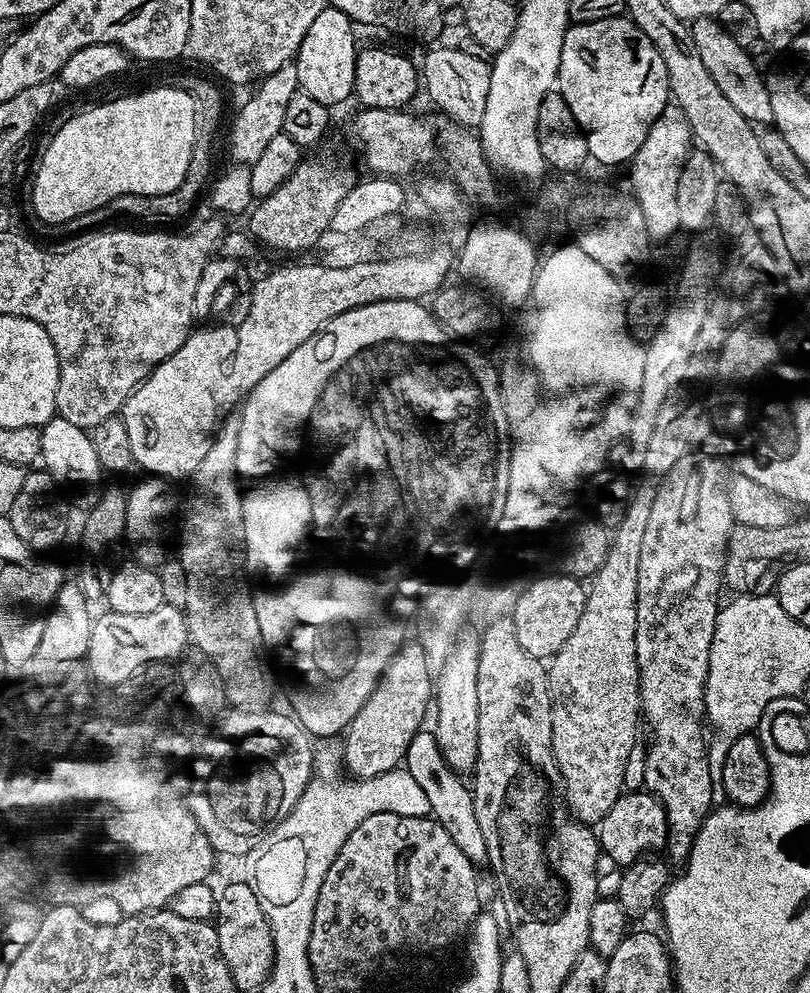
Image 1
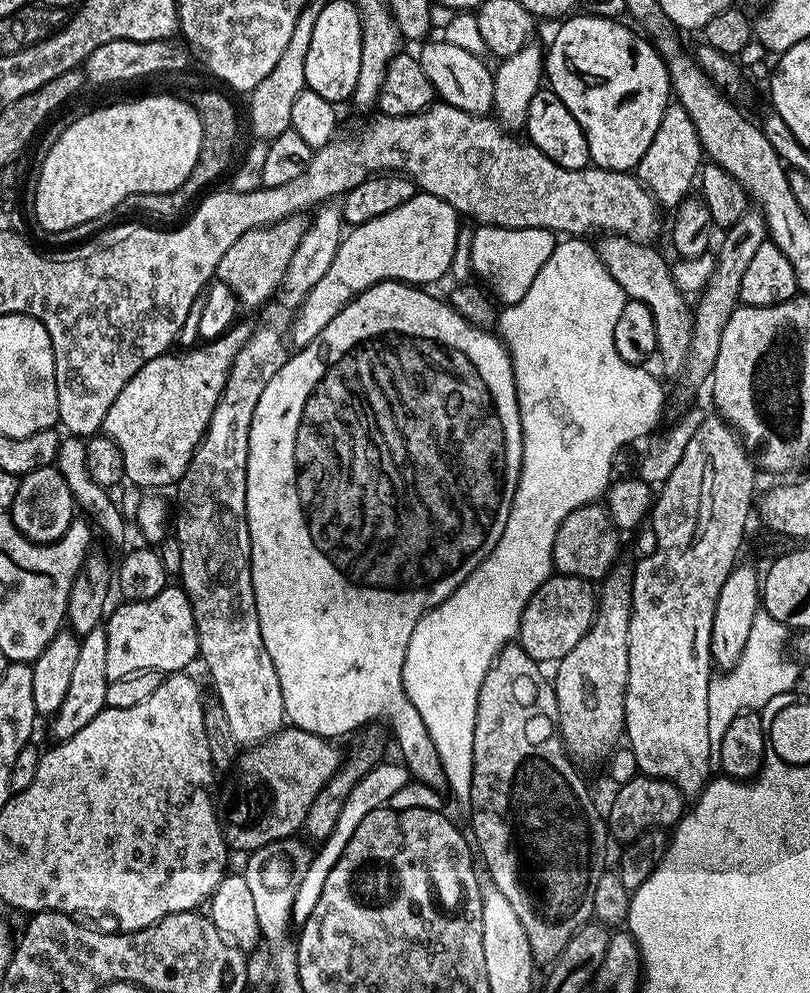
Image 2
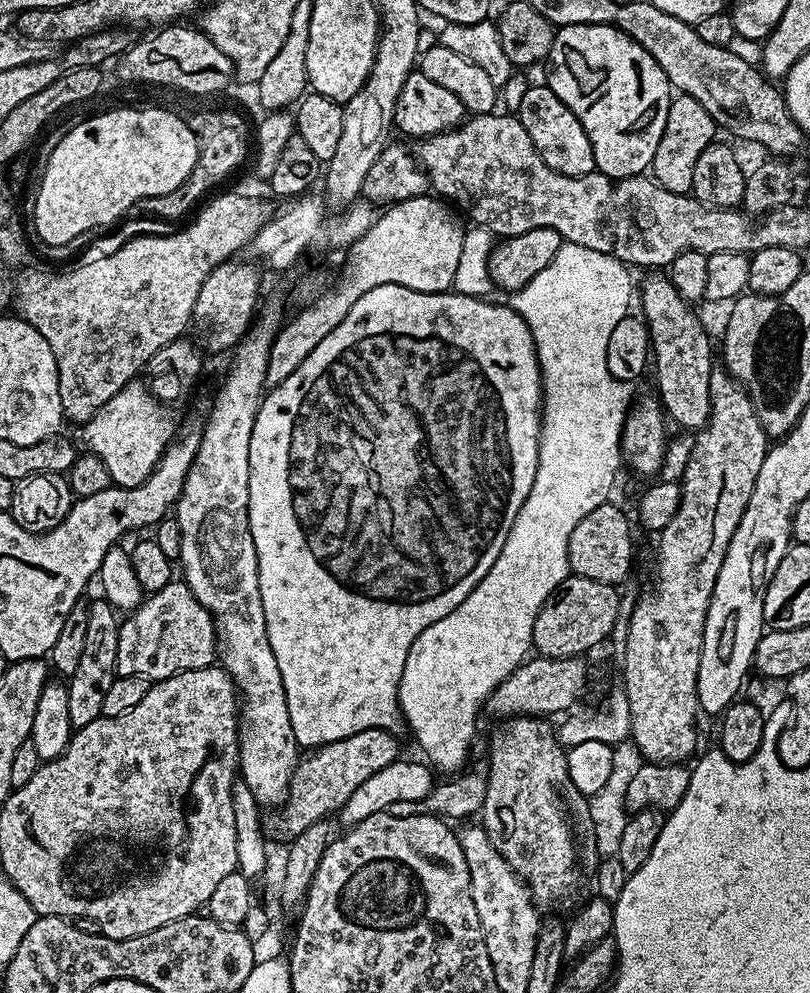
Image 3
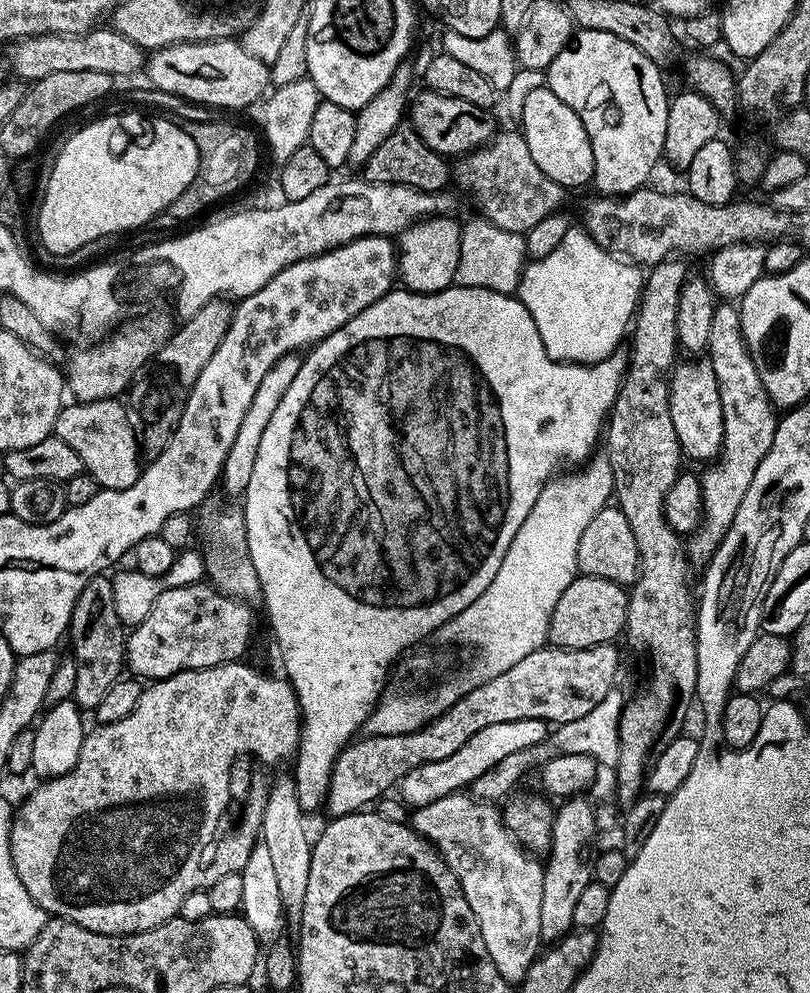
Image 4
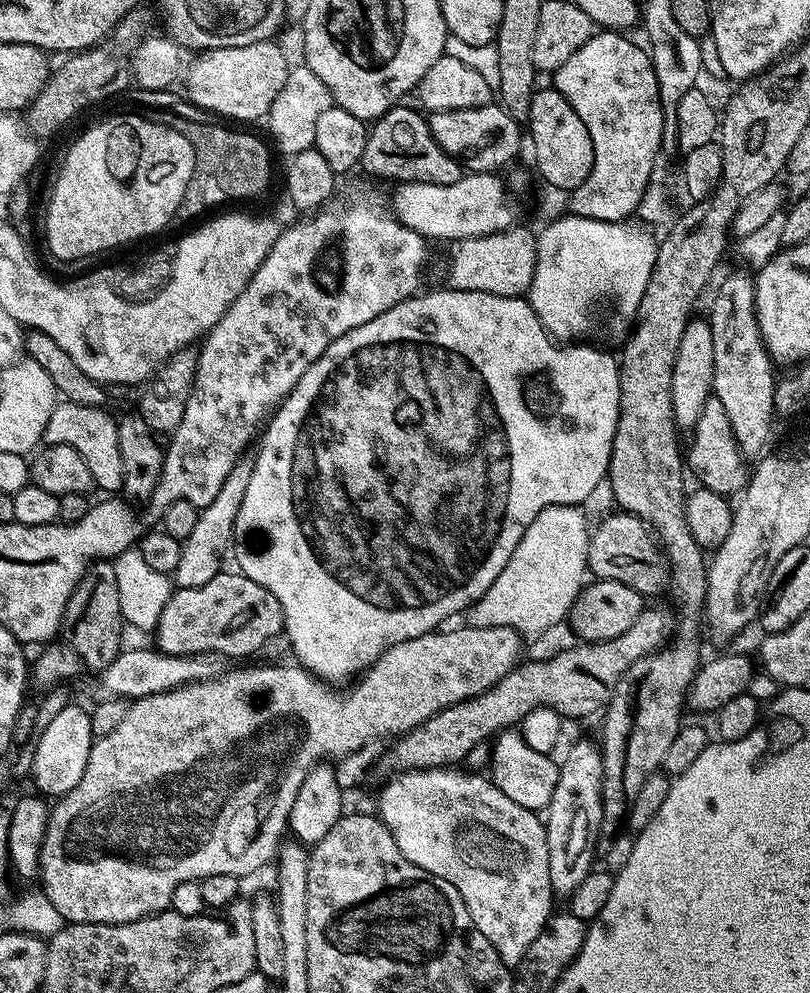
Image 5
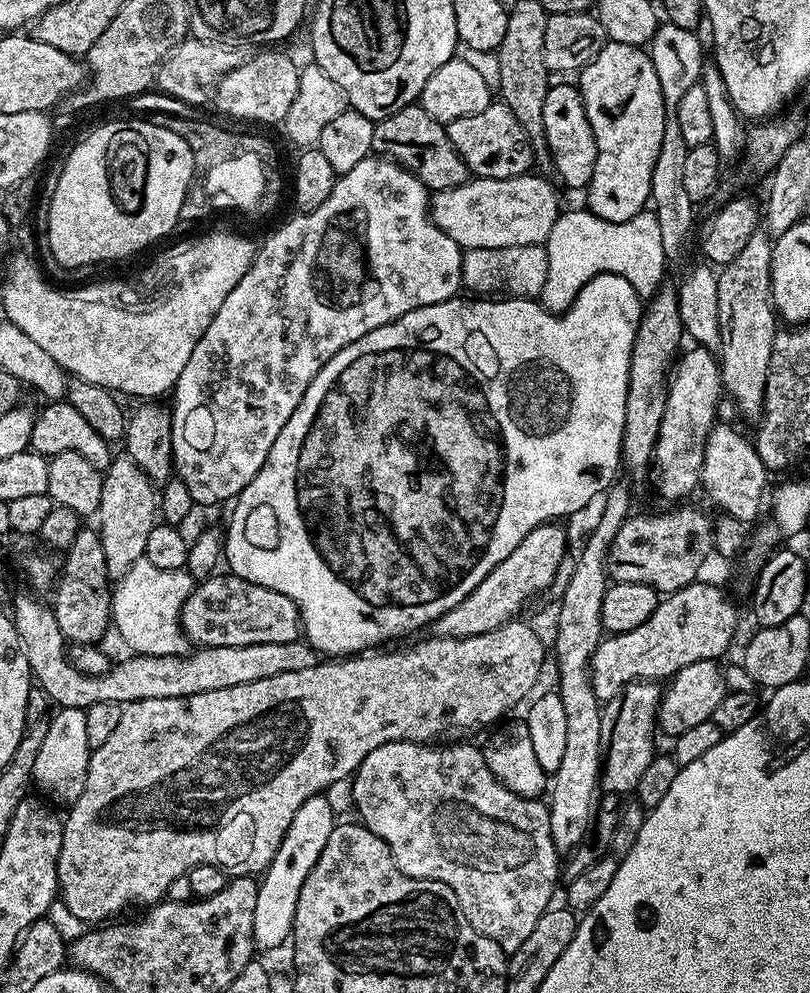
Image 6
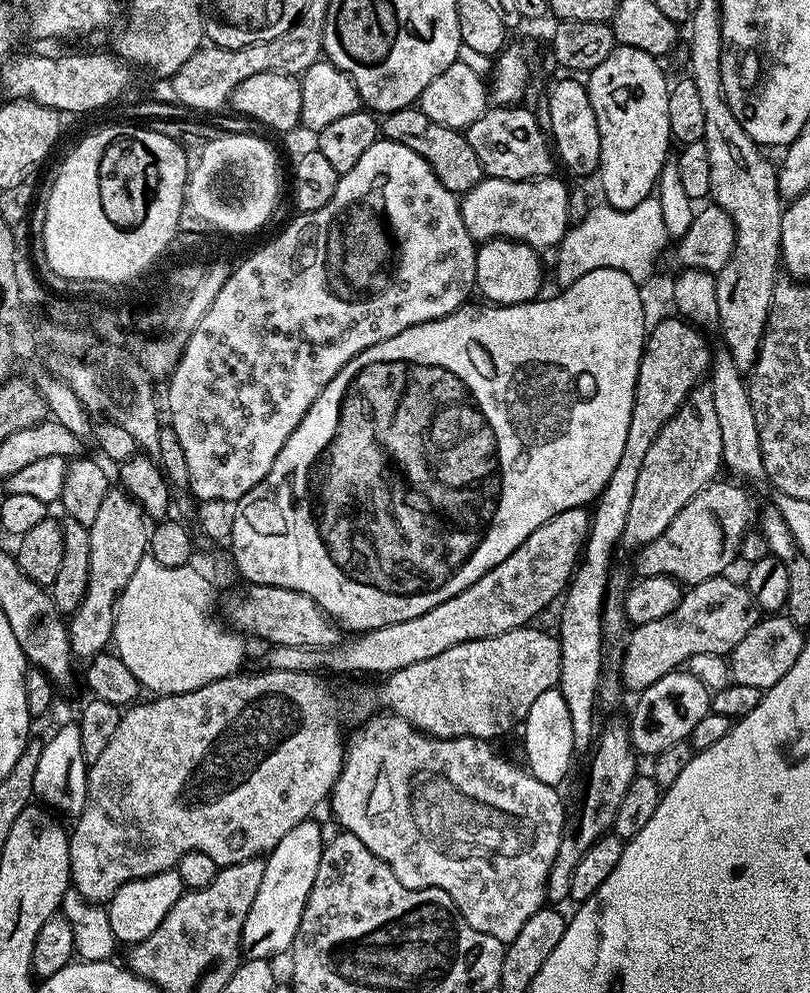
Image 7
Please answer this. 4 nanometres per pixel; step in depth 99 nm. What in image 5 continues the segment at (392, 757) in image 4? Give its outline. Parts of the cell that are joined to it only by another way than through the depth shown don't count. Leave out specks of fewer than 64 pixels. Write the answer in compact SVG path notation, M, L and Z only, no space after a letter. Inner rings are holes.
M645 607L643 614L626 630L613 640L577 643L577 648L560 652L552 661L532 660L521 662L515 670L506 674L488 692L478 694L466 702L458 702L434 718L426 718L422 726L405 732L395 741L392 749L386 752L386 760L396 770L414 768L447 768L467 761L470 752L485 742L491 741L497 733L519 725L536 708L553 708L559 716L592 716L607 708L608 699L614 694L622 674L638 658L657 652L670 639L668 633L668 612L664 608Z

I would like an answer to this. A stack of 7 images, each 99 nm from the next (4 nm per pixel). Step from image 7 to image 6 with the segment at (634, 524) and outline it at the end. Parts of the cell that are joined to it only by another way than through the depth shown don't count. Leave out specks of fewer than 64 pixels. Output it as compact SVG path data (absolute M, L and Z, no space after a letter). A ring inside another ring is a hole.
M692 346L692 349L681 351L678 359L674 364L674 371L671 373L670 379L667 383L668 386L668 397L666 398L666 410L662 414L662 426L660 427L660 433L658 434L658 442L656 443L656 449L652 455L654 463L650 468L650 480L656 483L656 492L664 500L676 500L672 502L680 502L683 496L688 496L692 491L698 488L700 484L700 471L702 470L702 462L706 455L707 440L710 438L710 432L713 427L718 423L717 412L719 410L719 404L722 397L725 395L724 383L722 382L722 374L720 373L720 361L714 355L714 352L704 347Z

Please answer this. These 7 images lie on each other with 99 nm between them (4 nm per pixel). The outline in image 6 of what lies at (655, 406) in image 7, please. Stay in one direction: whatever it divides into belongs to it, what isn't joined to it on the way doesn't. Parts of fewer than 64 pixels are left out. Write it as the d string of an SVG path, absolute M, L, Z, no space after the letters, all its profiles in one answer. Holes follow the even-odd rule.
M621 482L613 483L612 487L603 493L604 505L600 508L600 517L588 536L588 541L580 548L576 560L572 564L572 577L560 594L560 609L556 612L556 668L560 671L560 687L558 693L562 700L563 709L566 710L566 750L563 751L561 765L550 780L550 794L552 800L547 801L550 814L550 834L554 838L557 853L571 854L576 847L588 837L594 824L594 805L598 800L598 785L600 783L600 747L602 746L602 722L600 713L602 702L596 697L592 685L592 655L594 654L602 637L605 635L602 622L602 600L606 598L606 590L610 583L608 575L608 551L618 534L622 530L622 522L626 522L632 508L632 496L628 488Z

